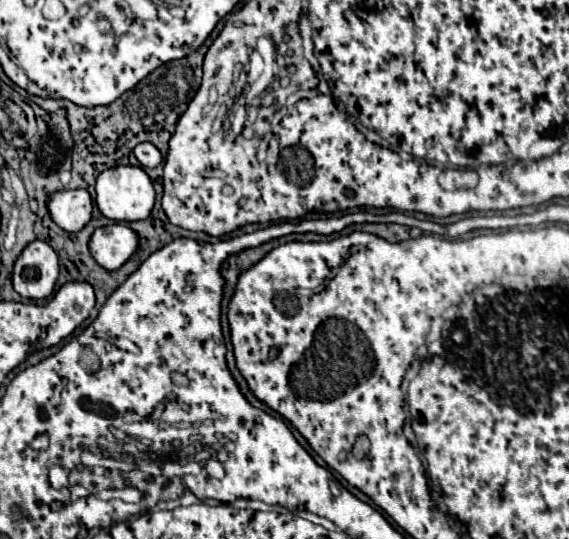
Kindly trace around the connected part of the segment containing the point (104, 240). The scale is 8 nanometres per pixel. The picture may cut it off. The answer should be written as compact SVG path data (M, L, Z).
M124 224L98 228L90 240L94 260L106 270L118 270L138 248L138 234Z

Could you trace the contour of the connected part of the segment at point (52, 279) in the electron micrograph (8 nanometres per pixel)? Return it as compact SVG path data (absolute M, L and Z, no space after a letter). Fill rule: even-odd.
M34 240L24 248L12 270L14 290L22 298L44 300L54 292L59 276L59 257L50 244Z

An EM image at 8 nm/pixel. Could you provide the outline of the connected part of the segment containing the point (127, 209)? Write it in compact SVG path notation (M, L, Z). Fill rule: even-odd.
M114 166L104 170L96 182L96 204L100 212L116 222L146 220L154 208L154 186L140 166Z

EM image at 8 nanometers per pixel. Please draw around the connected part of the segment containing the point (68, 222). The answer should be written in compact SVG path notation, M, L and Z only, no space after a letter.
M60 190L50 196L52 220L66 232L82 230L92 218L92 198L88 190Z

